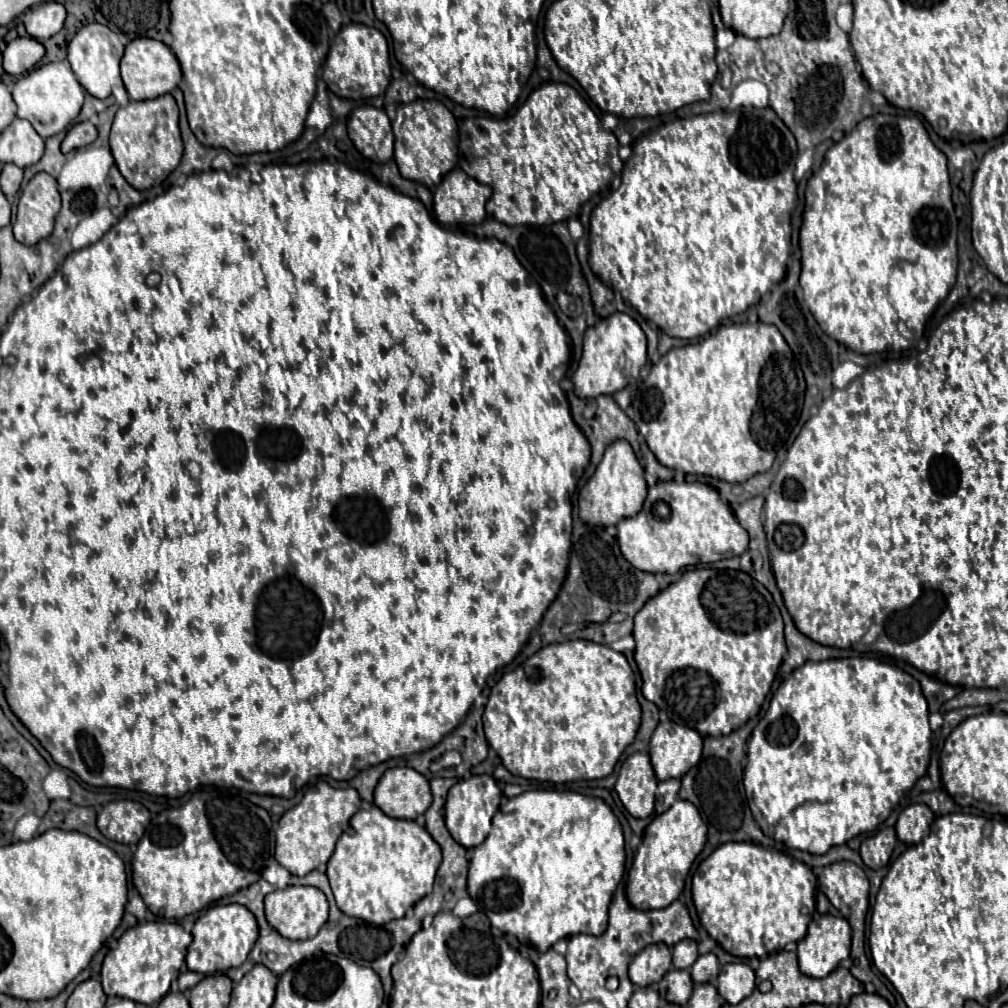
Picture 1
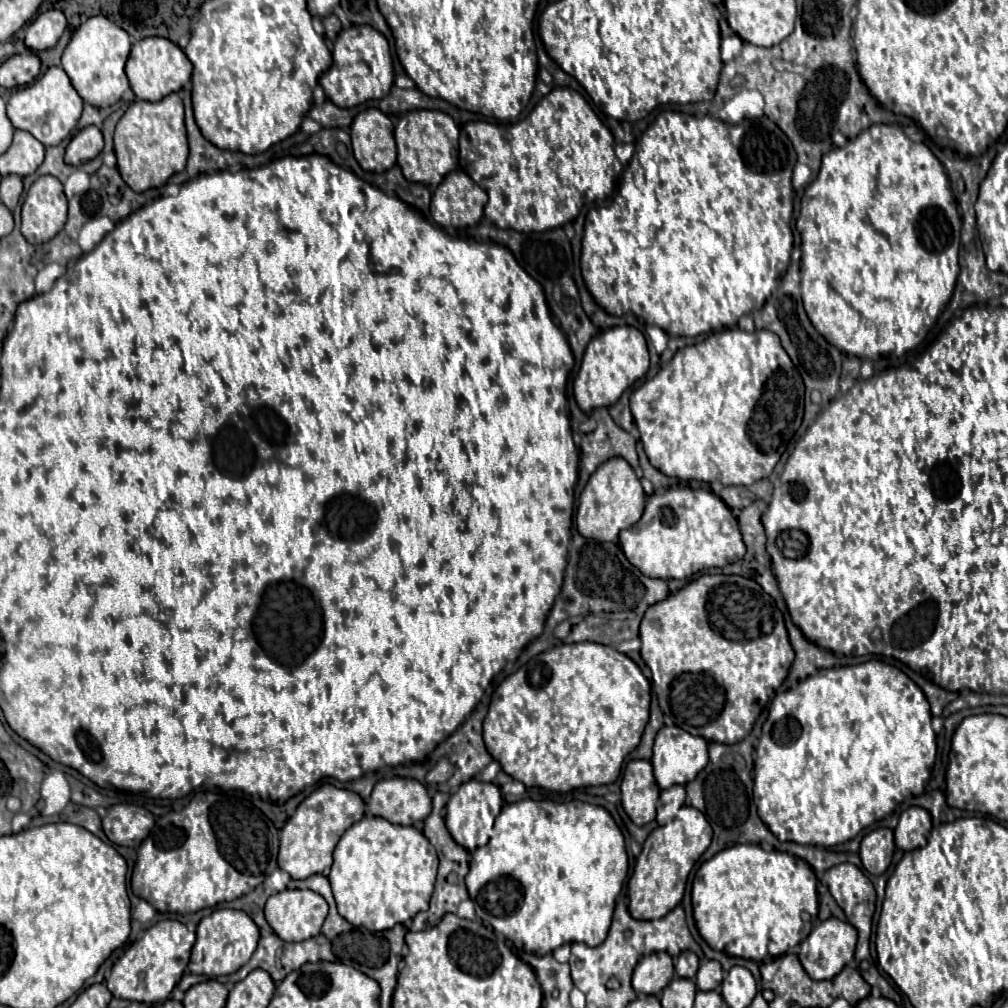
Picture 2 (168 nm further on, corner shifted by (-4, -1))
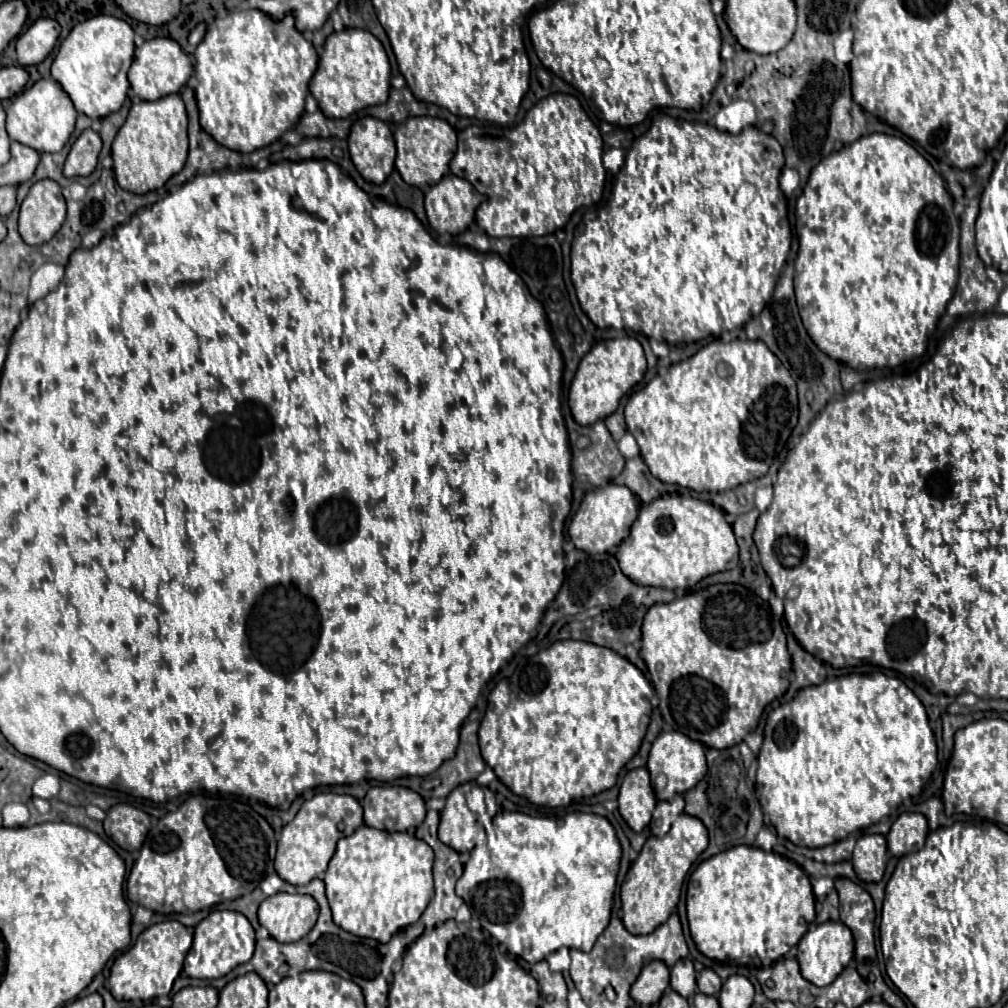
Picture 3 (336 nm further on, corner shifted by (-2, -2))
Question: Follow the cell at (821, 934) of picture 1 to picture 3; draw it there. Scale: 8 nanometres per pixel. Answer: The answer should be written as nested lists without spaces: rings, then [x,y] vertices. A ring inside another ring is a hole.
[[[826,921],[820,925],[812,925],[810,931],[800,939],[796,955],[804,979],[808,979],[816,987],[830,985],[840,975],[840,971],[850,963],[852,957],[854,957],[854,937],[852,931],[840,921]]]

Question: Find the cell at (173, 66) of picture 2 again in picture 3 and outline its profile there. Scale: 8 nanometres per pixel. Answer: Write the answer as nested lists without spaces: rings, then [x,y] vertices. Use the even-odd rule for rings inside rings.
[[[156,37],[156,39],[150,39],[142,47],[136,49],[132,67],[128,71],[128,81],[130,81],[134,93],[140,99],[154,101],[154,99],[166,97],[170,93],[178,93],[186,85],[186,81],[192,75],[192,71],[194,69],[192,69],[190,57],[182,51],[182,47],[174,39]]]

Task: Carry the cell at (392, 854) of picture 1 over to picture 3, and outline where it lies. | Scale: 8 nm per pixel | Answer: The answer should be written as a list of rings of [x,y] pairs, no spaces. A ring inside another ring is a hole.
[[[366,825],[358,827],[358,831],[354,831],[350,837],[338,841],[336,853],[326,869],[326,877],[324,877],[326,897],[332,909],[334,923],[356,937],[388,943],[394,933],[398,933],[408,925],[414,925],[424,913],[428,901],[432,899],[434,895],[432,865],[434,865],[434,851],[430,849],[428,843],[422,843],[414,835],[398,833],[398,831],[394,833],[378,831]]]

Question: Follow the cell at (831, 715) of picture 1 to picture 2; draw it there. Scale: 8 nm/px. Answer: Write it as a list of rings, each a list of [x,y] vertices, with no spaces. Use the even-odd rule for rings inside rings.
[[[868,660],[856,666],[840,666],[840,668],[820,668],[814,676],[802,680],[796,688],[776,694],[769,707],[769,715],[762,726],[760,742],[756,746],[756,760],[754,760],[754,802],[758,808],[760,820],[770,828],[770,832],[780,842],[796,842],[796,844],[810,844],[810,846],[836,846],[844,844],[862,832],[864,826],[870,826],[876,820],[888,816],[906,796],[922,794],[924,784],[932,774],[932,766],[936,760],[936,734],[930,726],[930,704],[920,690],[902,670],[884,664],[880,660]]]

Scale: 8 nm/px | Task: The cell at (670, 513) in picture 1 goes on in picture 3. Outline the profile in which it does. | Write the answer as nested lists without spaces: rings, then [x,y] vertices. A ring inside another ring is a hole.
[[[662,495],[640,509],[638,519],[632,527],[630,537],[620,545],[620,569],[634,583],[644,587],[662,587],[662,589],[692,589],[698,581],[708,575],[730,569],[738,557],[738,545],[732,533],[730,523],[724,519],[724,511],[712,503],[698,501],[690,495]]]

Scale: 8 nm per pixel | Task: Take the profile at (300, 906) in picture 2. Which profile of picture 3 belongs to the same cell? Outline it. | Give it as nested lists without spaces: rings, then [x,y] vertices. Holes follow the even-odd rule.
[[[276,893],[258,909],[258,921],[280,943],[292,943],[308,935],[318,919],[318,903],[310,895]]]

